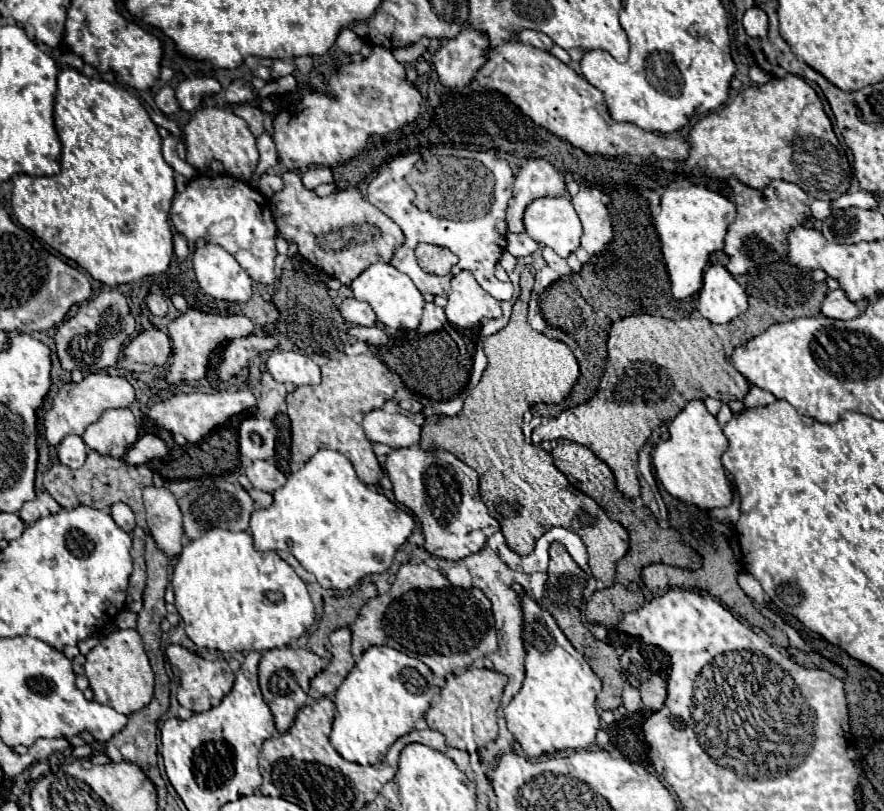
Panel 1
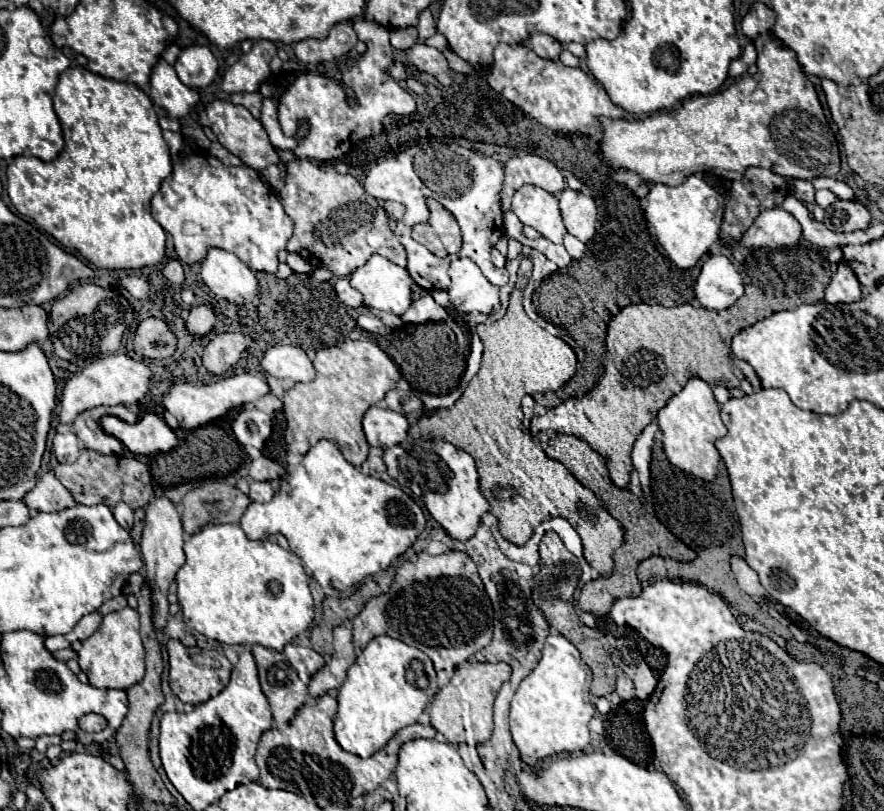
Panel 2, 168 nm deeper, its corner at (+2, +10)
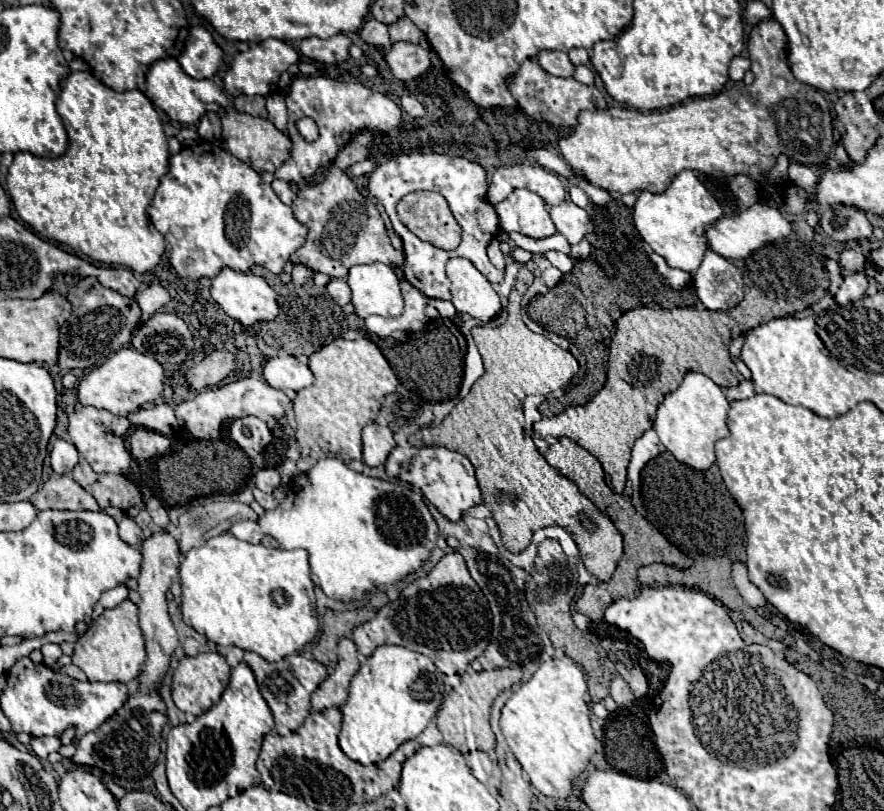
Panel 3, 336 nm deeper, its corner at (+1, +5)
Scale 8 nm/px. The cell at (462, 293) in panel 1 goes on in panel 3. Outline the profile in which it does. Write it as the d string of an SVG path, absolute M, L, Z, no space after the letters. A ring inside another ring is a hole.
M450 258L446 262L446 274L452 282L452 304L458 312L466 312L482 322L490 322L498 314L500 298L496 290L470 260Z

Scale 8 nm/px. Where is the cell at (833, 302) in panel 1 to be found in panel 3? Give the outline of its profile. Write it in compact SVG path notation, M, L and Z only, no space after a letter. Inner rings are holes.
M852 272L852 274L844 276L844 282L842 282L840 290L836 292L836 302L846 304L846 302L860 300L864 296L866 288L868 288L866 274L864 272Z

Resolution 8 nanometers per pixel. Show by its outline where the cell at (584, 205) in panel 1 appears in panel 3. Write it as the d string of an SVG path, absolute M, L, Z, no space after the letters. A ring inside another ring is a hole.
M564 200L558 206L552 206L548 212L550 212L550 218L552 218L556 230L570 244L578 244L588 232L592 232L592 222L590 222L586 210L578 208L570 200Z

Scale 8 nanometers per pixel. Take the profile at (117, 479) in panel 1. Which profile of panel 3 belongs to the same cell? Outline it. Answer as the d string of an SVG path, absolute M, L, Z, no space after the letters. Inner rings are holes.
M80 460L70 476L98 500L106 514L116 520L134 518L140 510L144 510L140 488L120 474L96 474L88 462Z

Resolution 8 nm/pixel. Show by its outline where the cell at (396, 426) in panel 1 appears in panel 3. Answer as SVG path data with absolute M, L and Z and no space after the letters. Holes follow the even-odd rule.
M374 422L362 430L362 450L364 450L362 460L367 467L383 465L394 446L396 442L388 426L380 426Z

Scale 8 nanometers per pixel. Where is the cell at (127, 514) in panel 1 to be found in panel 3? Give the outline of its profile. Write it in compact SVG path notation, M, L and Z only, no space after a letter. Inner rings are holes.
M122 518L122 520L118 522L118 534L120 534L120 538L122 538L126 544L130 544L130 546L134 546L134 548L140 548L140 544L142 544L142 540L144 540L144 534L142 534L140 526L138 526L132 518Z

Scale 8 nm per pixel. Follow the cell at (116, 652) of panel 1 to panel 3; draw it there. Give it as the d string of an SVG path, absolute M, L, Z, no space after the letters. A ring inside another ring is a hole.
M128 598L114 606L104 610L92 626L74 642L74 654L72 662L82 668L92 682L130 682L140 674L140 668L146 660L144 650L144 638L138 624L138 608Z

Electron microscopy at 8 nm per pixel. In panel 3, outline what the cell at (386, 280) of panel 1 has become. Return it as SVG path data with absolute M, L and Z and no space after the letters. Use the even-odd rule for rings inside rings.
M382 262L352 266L348 272L348 284L352 288L356 316L368 318L376 314L396 318L402 314L404 300L400 294L400 282L390 266Z

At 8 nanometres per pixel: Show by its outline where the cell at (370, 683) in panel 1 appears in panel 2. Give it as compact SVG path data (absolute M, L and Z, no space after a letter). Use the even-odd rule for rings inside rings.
M381 635L369 641L359 653L357 661L349 667L345 683L339 687L337 703L339 711L335 717L335 739L337 743L363 759L377 753L397 731L417 723L427 703L437 693L437 675L431 659L405 645L399 639Z

